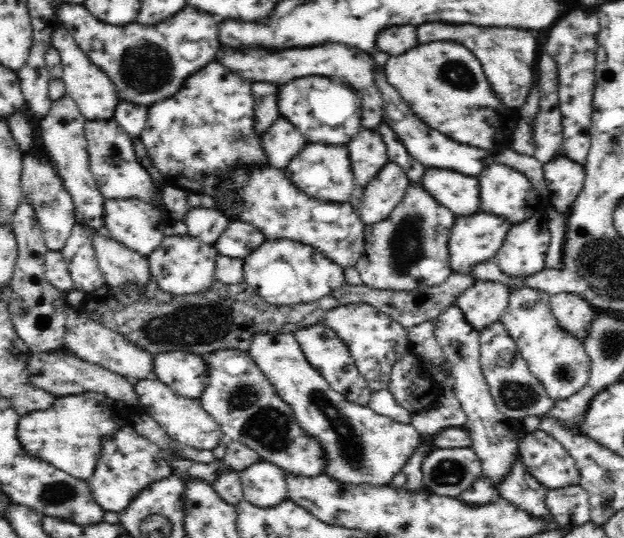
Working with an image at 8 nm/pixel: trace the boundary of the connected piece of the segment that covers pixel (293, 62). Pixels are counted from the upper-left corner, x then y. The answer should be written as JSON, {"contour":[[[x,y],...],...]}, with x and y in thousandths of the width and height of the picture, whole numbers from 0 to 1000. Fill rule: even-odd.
{"contour":[[[519,82],[519,86],[506,86],[506,89],[465,89],[465,93],[452,93],[452,97],[426,97],[426,93],[394,93],[369,91],[356,86],[349,95],[349,115],[362,119],[362,126],[381,134],[388,145],[404,149],[404,152],[436,152],[436,156],[458,156],[471,145],[484,145],[484,141],[529,141],[532,149],[548,149],[554,158],[561,160],[574,171],[582,182],[579,210],[579,238],[604,242],[607,230],[614,223],[614,186],[609,171],[604,171],[599,152],[599,123],[601,115],[596,102],[577,95],[571,87],[551,86],[551,82]]]}

